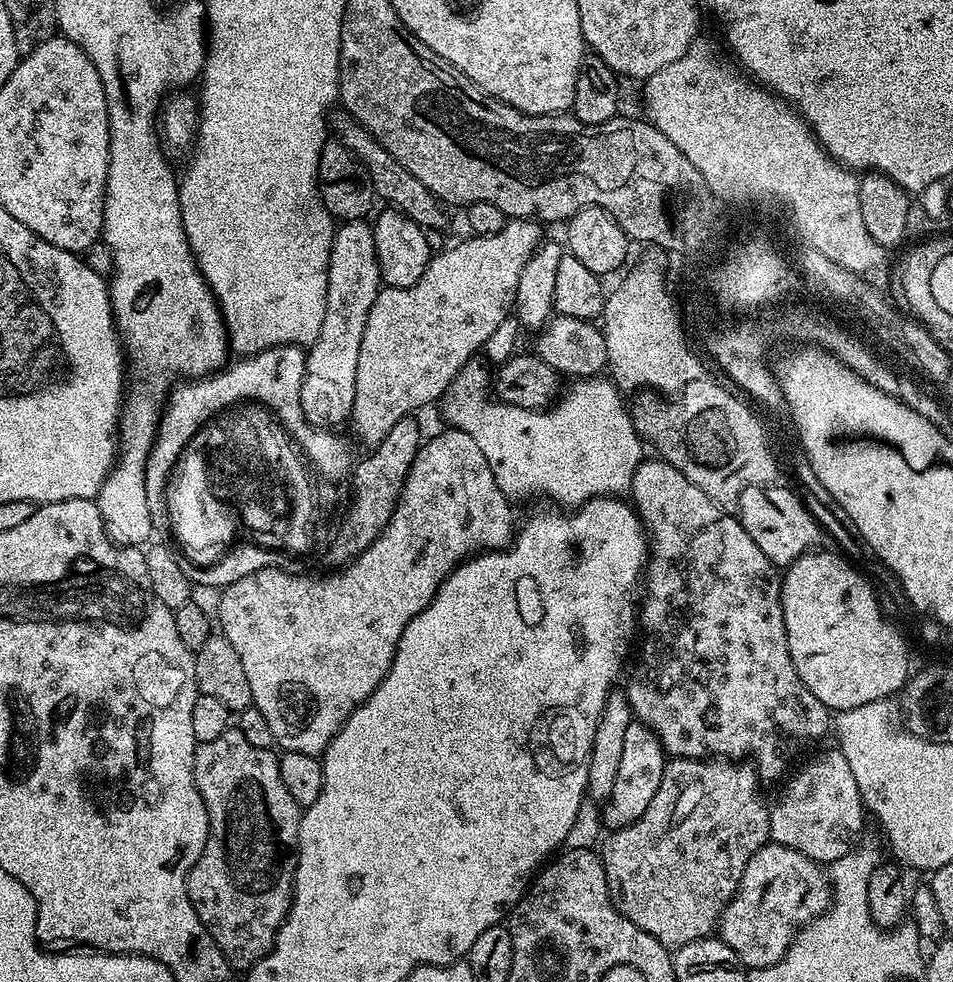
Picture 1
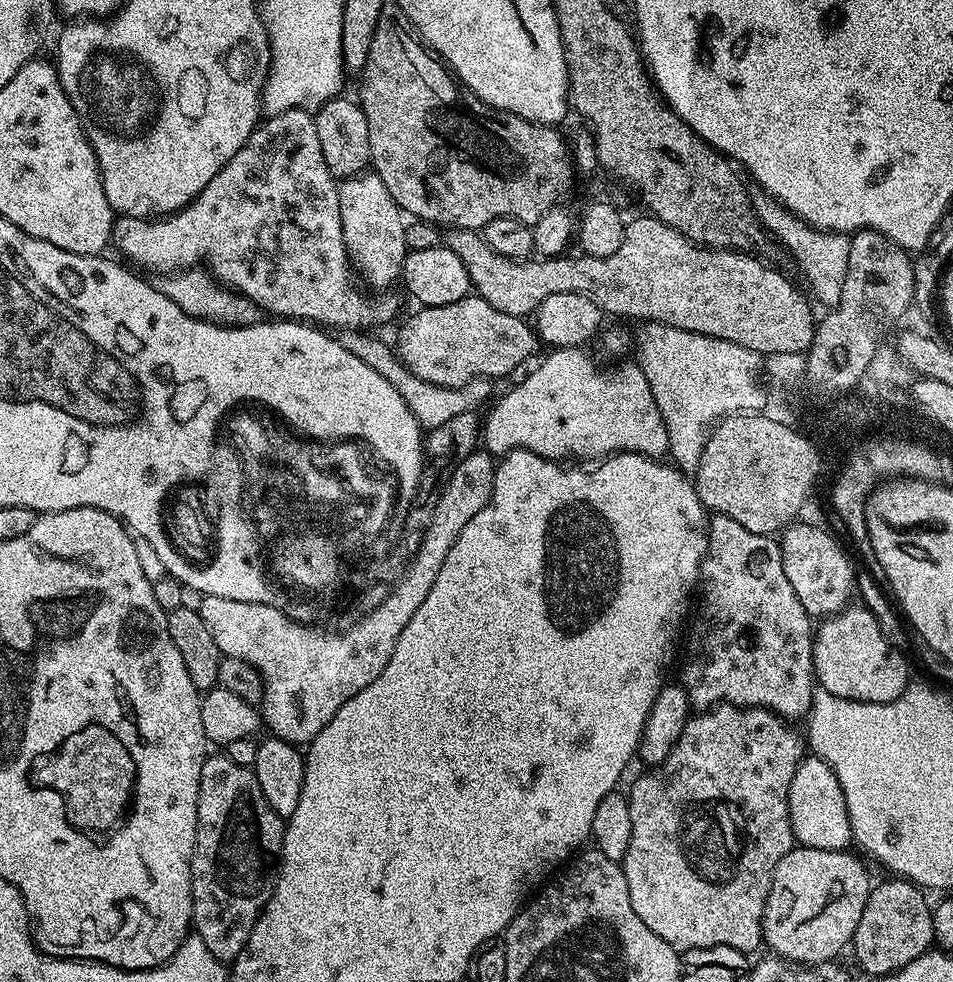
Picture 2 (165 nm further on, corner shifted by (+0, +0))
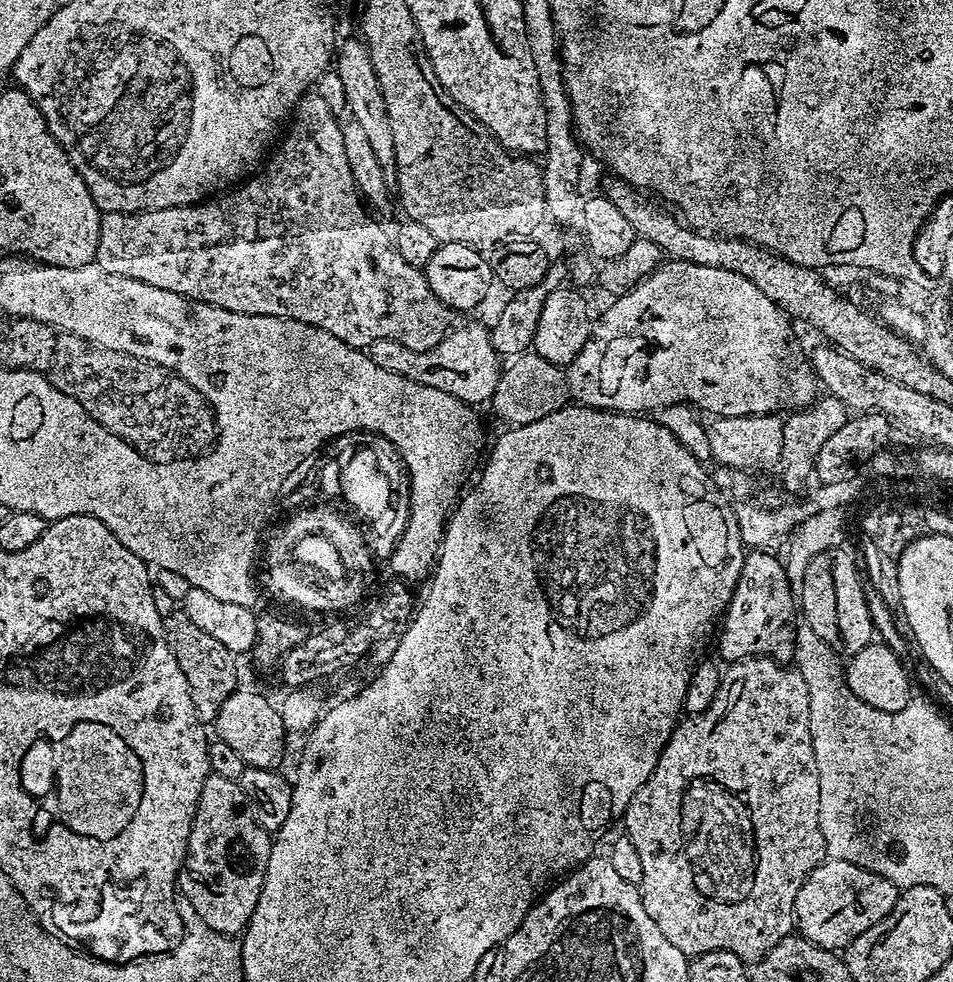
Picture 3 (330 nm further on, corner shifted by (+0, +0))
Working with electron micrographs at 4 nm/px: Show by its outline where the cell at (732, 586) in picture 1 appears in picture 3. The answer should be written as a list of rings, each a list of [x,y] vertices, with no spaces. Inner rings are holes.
[[[752,550],[745,555],[741,562],[741,570],[734,586],[734,592],[722,617],[724,633],[720,636],[720,656],[724,662],[746,660],[750,656],[767,656],[781,662],[793,659],[796,651],[798,600],[788,581],[781,557],[778,558],[778,556],[771,551]]]

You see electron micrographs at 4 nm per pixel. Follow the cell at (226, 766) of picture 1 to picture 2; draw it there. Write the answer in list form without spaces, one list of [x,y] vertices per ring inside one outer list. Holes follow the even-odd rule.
[[[227,754],[205,755],[199,775],[196,845],[192,851],[192,928],[206,942],[206,950],[222,962],[235,961],[250,938],[250,930],[260,919],[276,885],[280,851],[284,845],[285,817],[274,814],[258,786],[251,768],[230,762]]]

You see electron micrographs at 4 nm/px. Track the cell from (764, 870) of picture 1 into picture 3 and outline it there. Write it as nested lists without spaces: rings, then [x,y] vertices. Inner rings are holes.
[[[825,859],[813,868],[810,875],[799,881],[796,899],[792,902],[795,931],[820,948],[843,950],[855,936],[862,934],[862,930],[870,930],[874,922],[882,922],[882,918],[886,918],[886,914],[894,910],[894,902],[900,894],[897,881],[887,880],[882,874],[874,874],[869,868],[863,868],[854,862]]]

